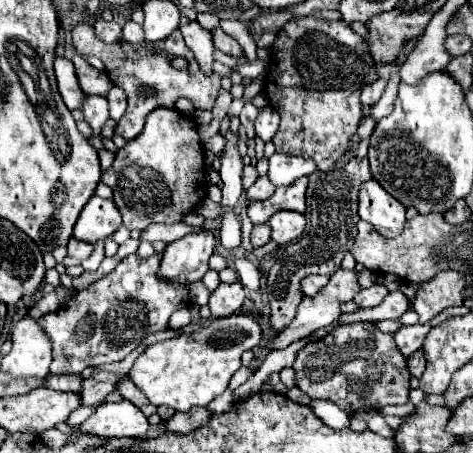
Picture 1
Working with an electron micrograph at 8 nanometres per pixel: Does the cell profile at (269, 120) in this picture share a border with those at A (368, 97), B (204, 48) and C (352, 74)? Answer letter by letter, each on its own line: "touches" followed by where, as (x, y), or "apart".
A: apart
B: apart
C: touches (278, 121)

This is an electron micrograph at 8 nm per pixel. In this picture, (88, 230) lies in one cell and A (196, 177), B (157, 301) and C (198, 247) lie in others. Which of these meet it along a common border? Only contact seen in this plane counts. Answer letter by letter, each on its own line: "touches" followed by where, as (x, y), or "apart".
A: touches (118, 210)
B: apart
C: apart

